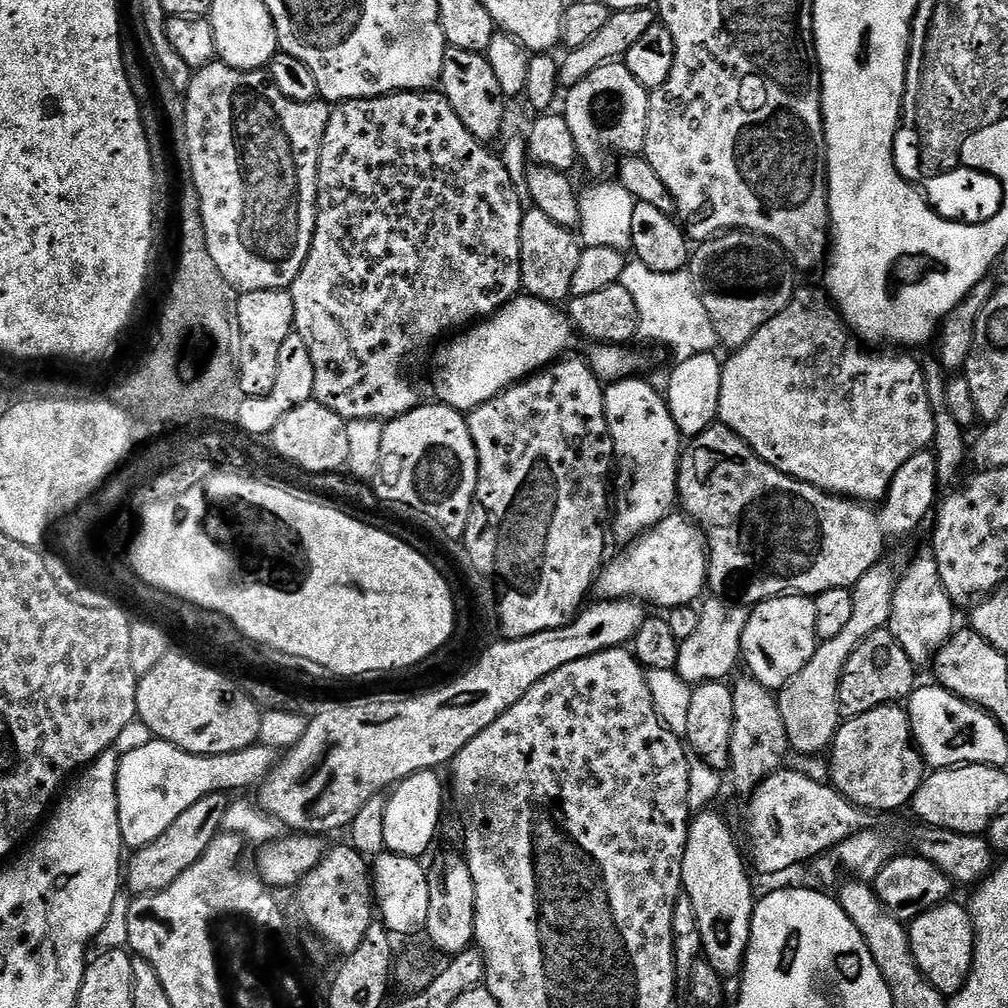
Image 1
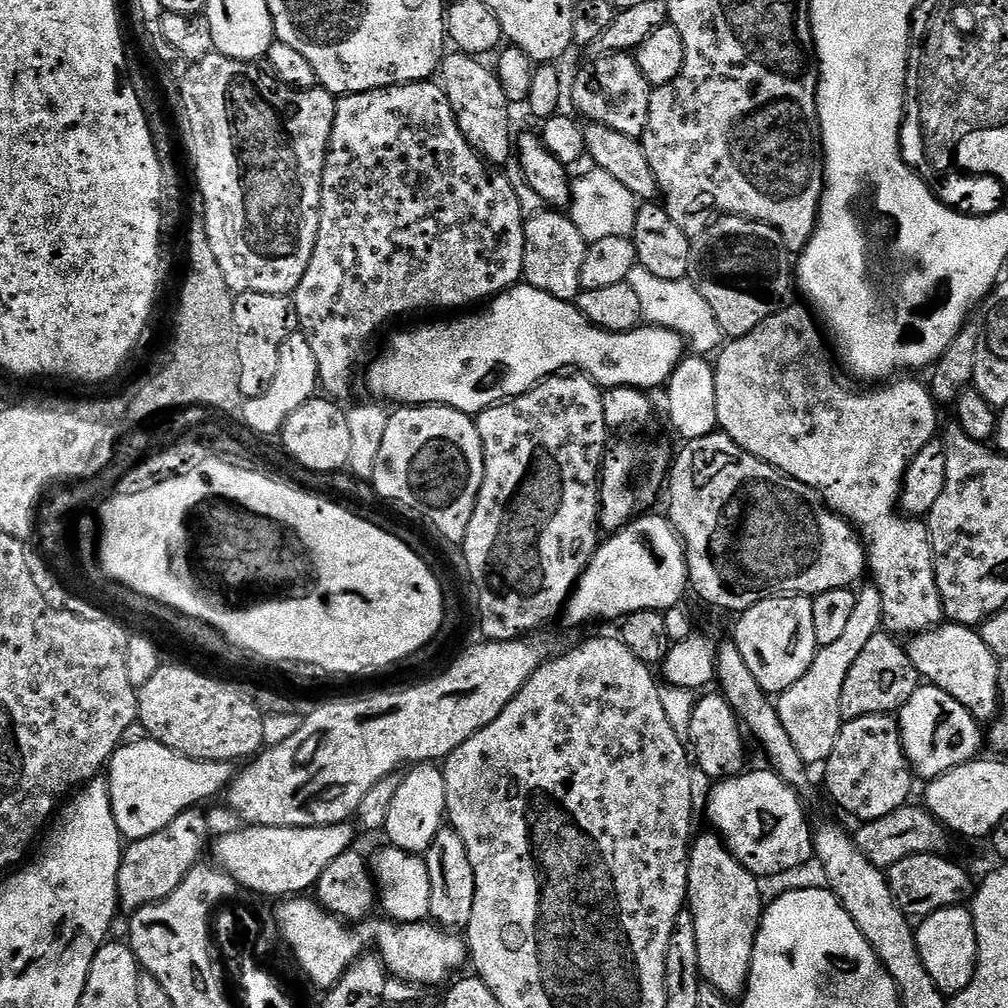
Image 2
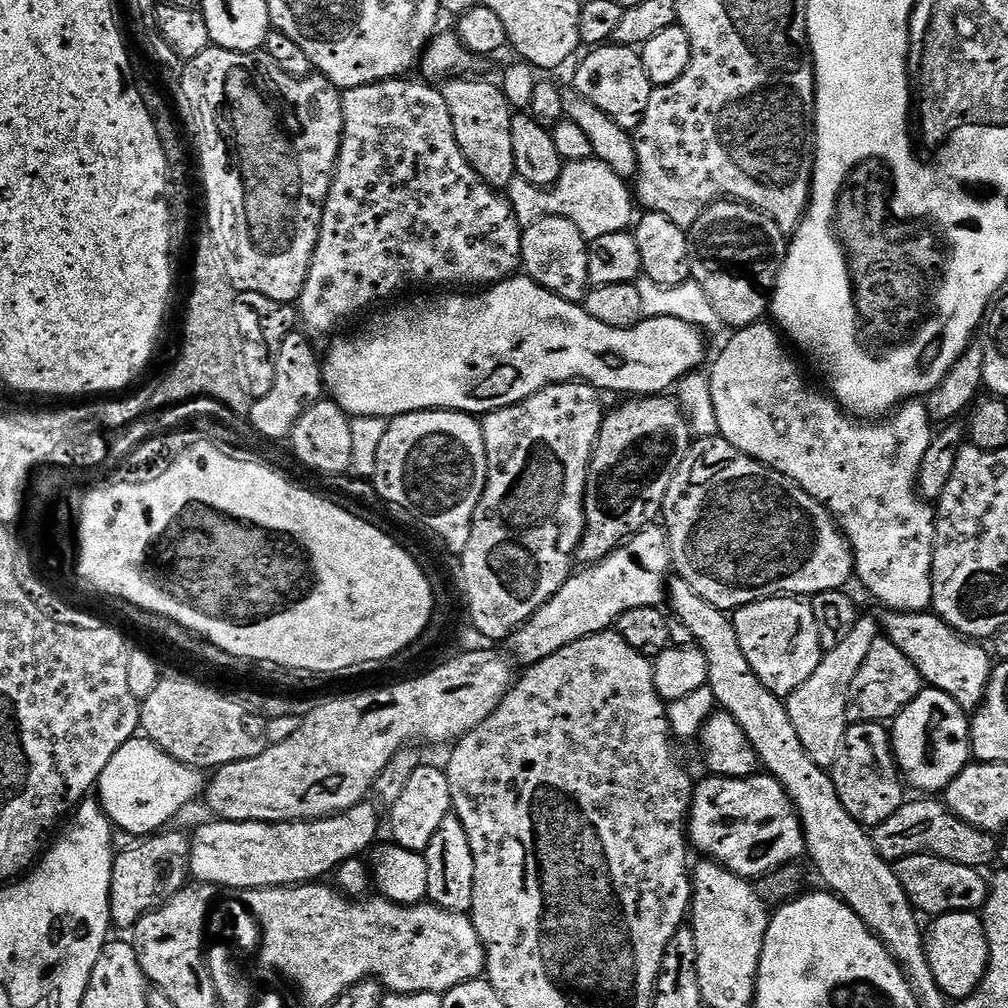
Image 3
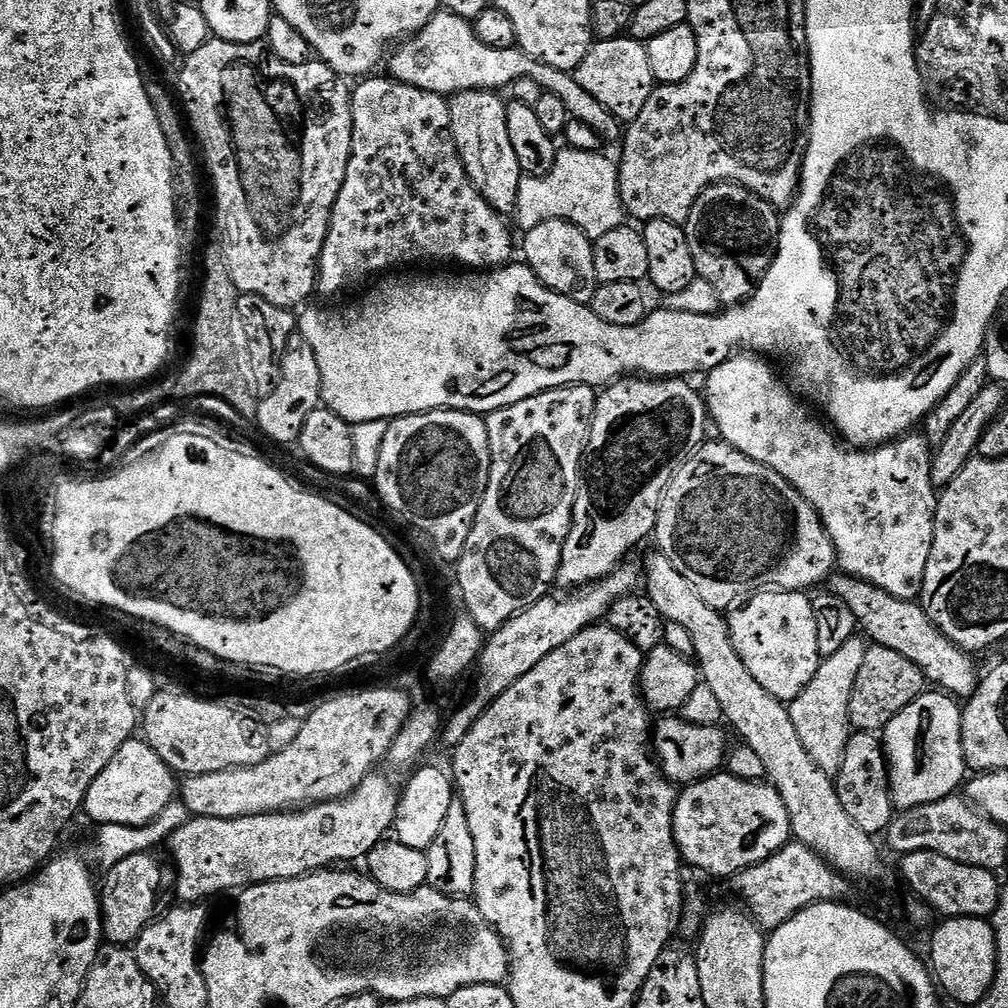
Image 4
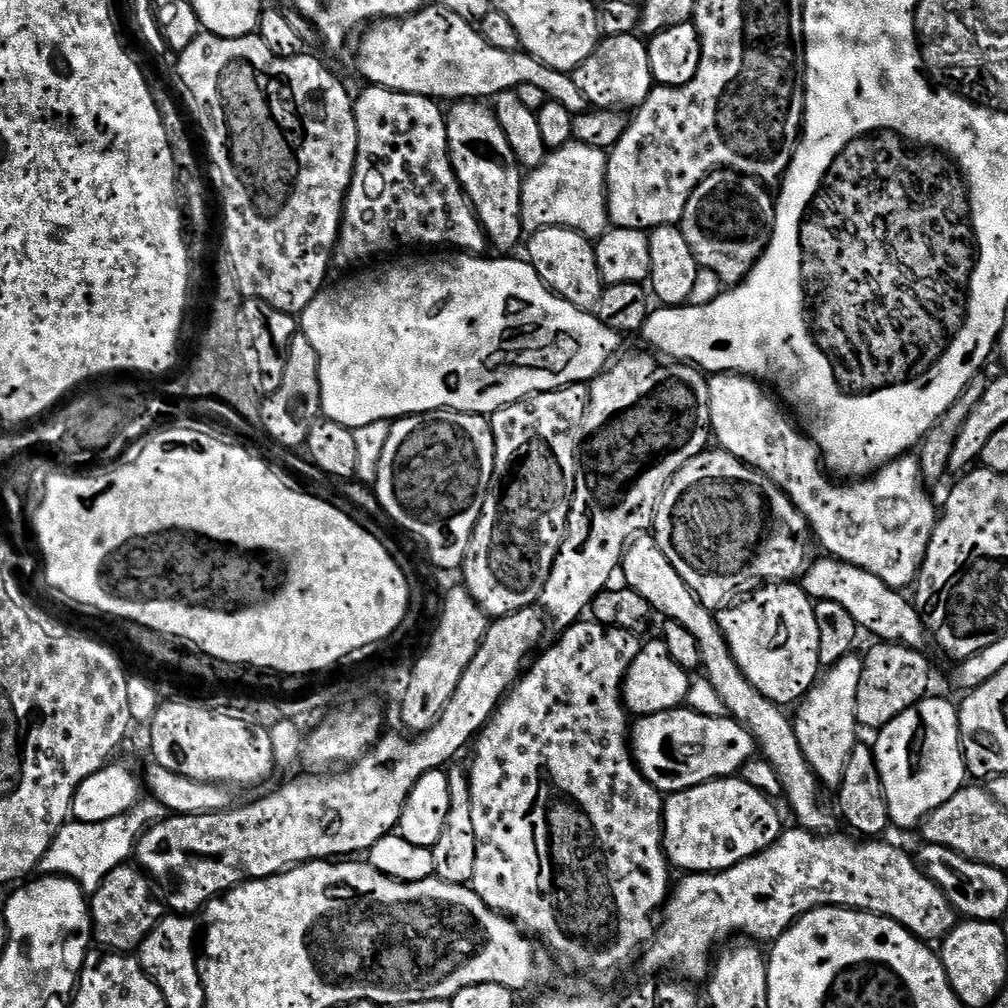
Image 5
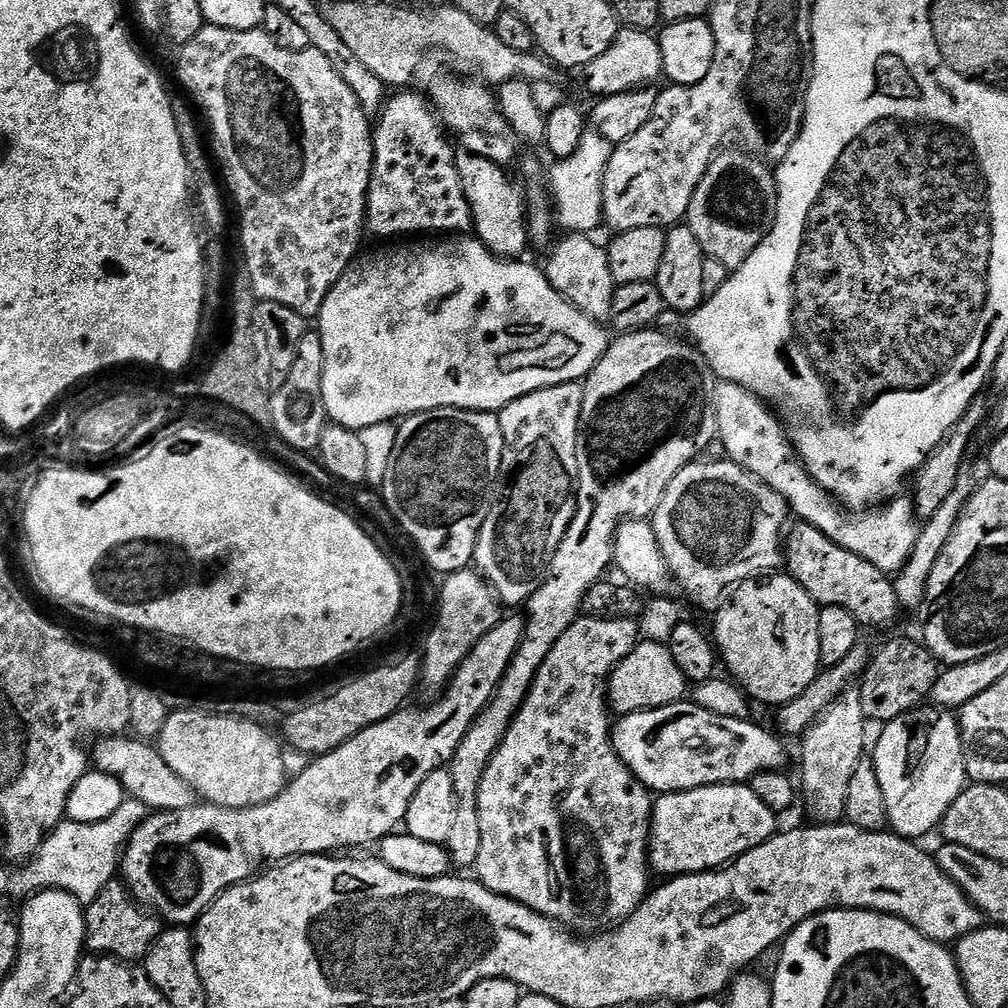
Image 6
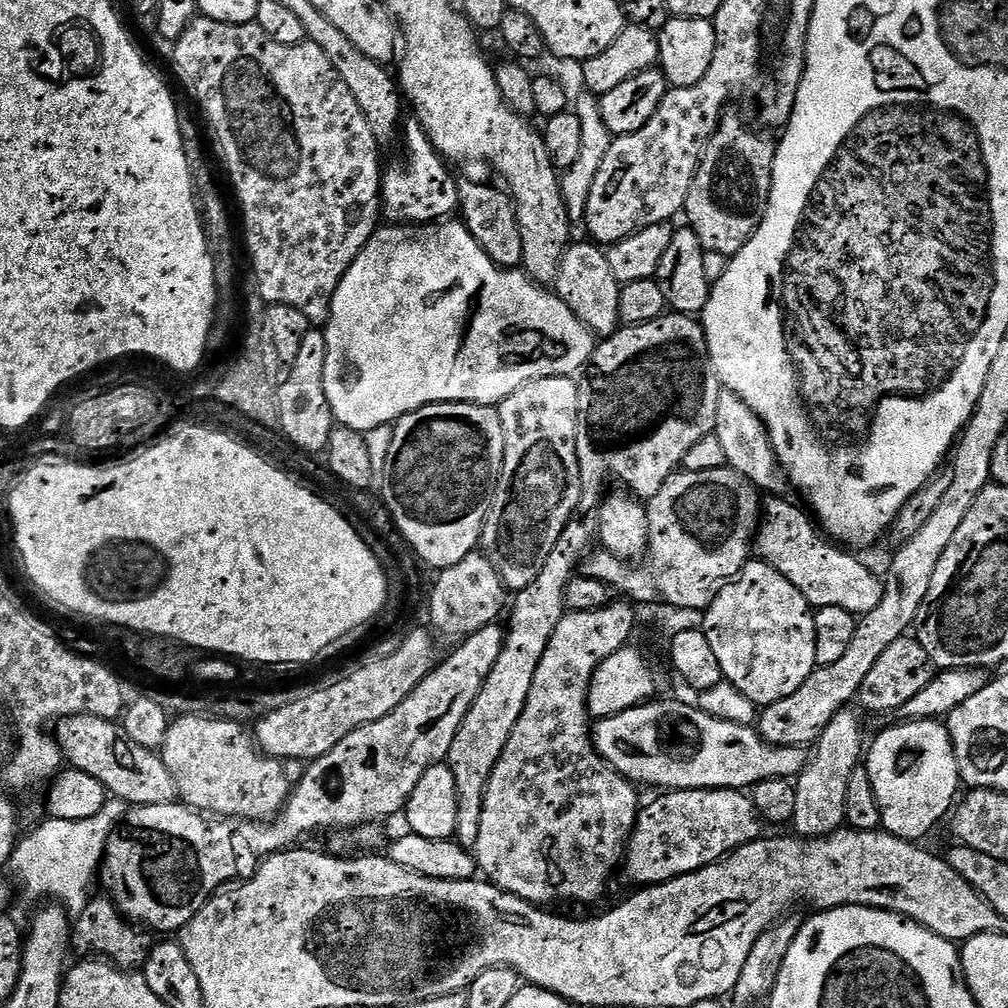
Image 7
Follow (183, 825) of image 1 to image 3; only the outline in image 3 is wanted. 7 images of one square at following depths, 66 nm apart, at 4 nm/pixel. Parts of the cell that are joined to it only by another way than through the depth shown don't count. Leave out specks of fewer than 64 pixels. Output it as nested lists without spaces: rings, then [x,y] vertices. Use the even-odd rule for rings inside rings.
[[[164,830],[129,843],[115,853],[110,882],[110,914],[117,929],[135,929],[142,917],[166,906],[186,887],[192,866],[192,842],[187,831]]]

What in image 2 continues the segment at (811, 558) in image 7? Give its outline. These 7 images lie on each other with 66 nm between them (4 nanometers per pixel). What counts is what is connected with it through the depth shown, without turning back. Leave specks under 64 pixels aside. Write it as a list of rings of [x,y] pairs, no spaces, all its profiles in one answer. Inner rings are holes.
[[[941,622],[924,632],[915,633],[907,641],[906,647],[921,681],[962,702],[974,719],[981,722],[996,719],[1000,710],[1001,661],[992,653],[990,646],[986,646],[975,627]]]

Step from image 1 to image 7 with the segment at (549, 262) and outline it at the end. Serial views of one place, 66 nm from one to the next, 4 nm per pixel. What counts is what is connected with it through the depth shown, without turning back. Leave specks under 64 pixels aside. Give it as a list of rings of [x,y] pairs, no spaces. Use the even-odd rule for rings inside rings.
[[[569,243],[560,265],[556,271],[554,291],[574,315],[590,329],[597,338],[613,336],[621,327],[618,318],[618,294],[622,285],[610,270],[607,251],[595,243],[588,244]]]

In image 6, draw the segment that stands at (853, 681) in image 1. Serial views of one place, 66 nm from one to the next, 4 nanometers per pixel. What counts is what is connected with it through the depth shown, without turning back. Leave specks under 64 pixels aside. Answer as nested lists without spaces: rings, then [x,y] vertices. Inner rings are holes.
[[[919,639],[886,641],[869,659],[858,681],[865,717],[887,722],[915,712],[931,697],[937,675],[938,661]]]

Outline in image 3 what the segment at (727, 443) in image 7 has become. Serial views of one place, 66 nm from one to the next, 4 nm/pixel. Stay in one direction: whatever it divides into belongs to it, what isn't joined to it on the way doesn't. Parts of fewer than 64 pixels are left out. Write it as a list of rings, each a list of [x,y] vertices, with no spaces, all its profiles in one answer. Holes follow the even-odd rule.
[[[761,322],[751,324],[745,328],[731,333],[732,341],[720,352],[720,357],[712,364],[712,372],[708,376],[710,382],[710,394],[714,398],[714,414],[718,414],[718,430],[724,439],[728,440],[742,454],[762,462],[766,467],[773,468],[790,478],[810,498],[814,498],[819,504],[827,508],[832,519],[836,521],[837,528],[843,532],[852,548],[852,563],[854,565],[854,576],[860,584],[876,600],[881,600],[883,606],[889,612],[926,612],[932,606],[932,563],[934,562],[934,546],[936,545],[936,509],[929,501],[925,500],[918,487],[918,477],[926,450],[930,450],[932,437],[934,435],[934,422],[928,416],[928,406],[924,402],[905,402],[895,409],[891,414],[869,422],[864,418],[857,418],[844,411],[839,400],[833,398],[827,391],[819,392],[816,388],[808,385],[806,377],[800,373],[800,364],[788,353],[789,345],[785,337],[771,323]]]

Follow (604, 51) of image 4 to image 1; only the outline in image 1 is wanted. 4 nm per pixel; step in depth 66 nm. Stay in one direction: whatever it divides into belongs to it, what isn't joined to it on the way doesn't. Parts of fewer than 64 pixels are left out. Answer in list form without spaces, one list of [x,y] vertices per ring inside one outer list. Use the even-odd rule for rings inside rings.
[[[613,62],[611,64],[603,64],[598,66],[598,70],[594,70],[594,74],[586,74],[586,78],[582,78],[582,82],[578,82],[574,87],[567,89],[566,95],[568,97],[564,100],[564,109],[562,115],[568,133],[574,138],[574,146],[576,147],[576,155],[592,172],[600,172],[604,168],[604,159],[607,158],[611,152],[620,152],[619,154],[640,154],[643,153],[644,143],[646,142],[646,126],[648,125],[648,93],[649,89],[642,86],[642,82],[638,82],[638,78],[634,78],[634,74],[630,74],[628,65],[623,62]]]

